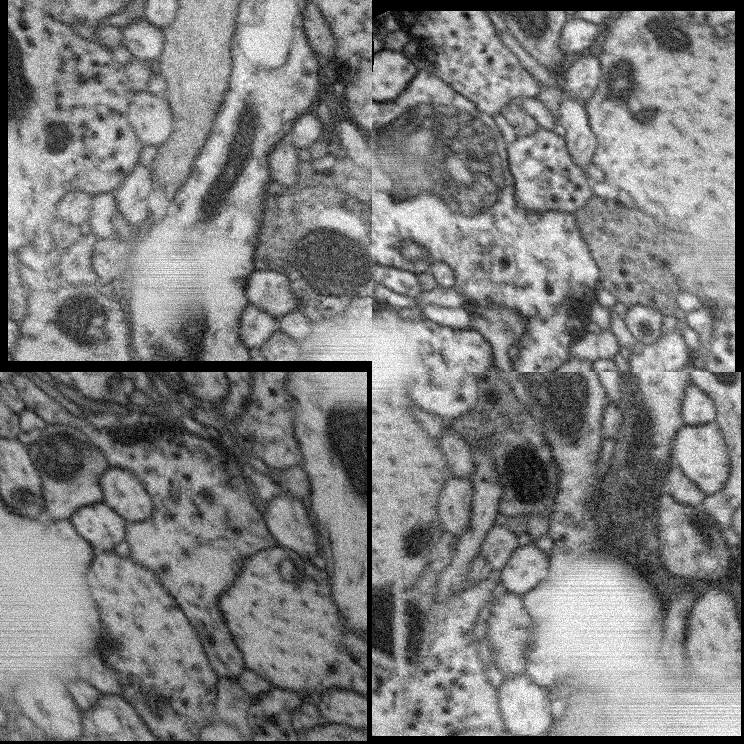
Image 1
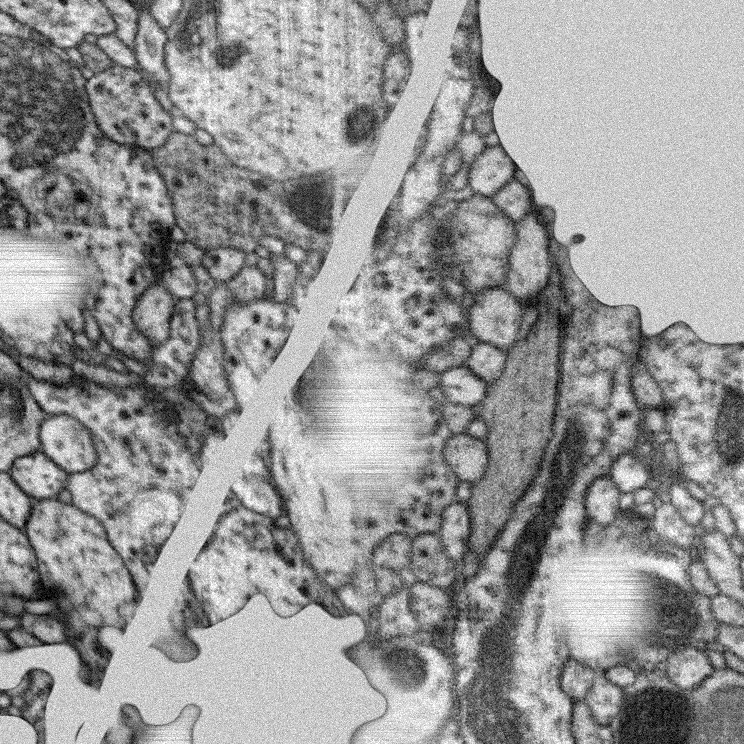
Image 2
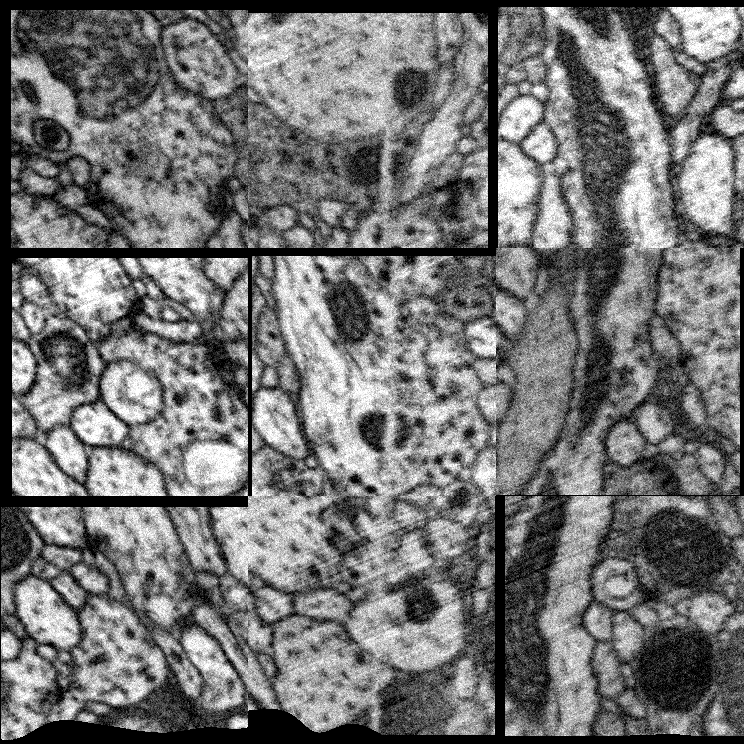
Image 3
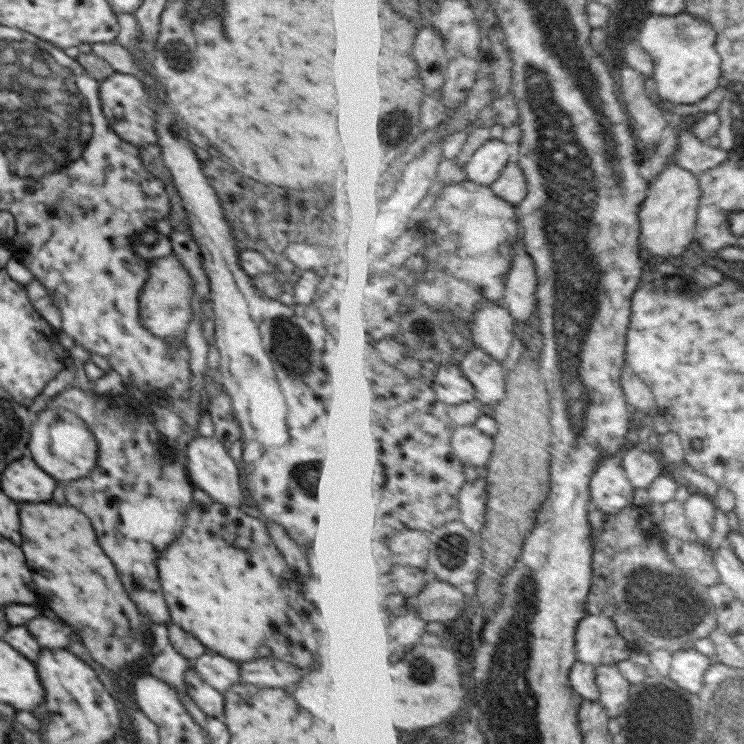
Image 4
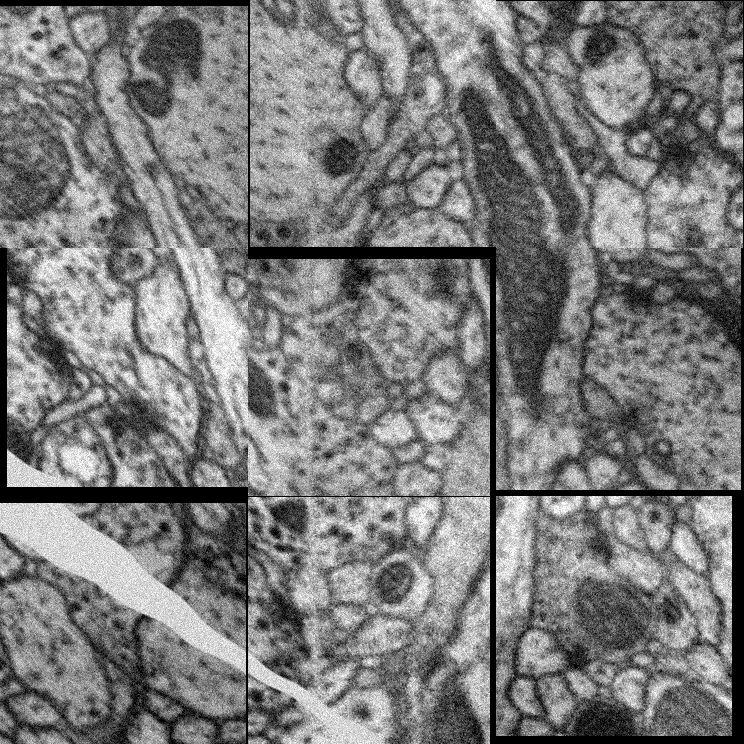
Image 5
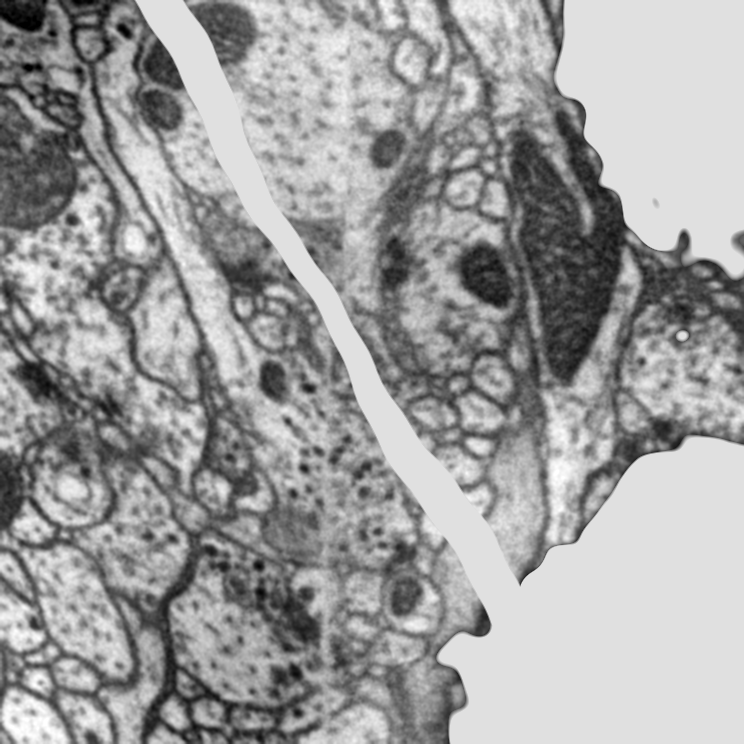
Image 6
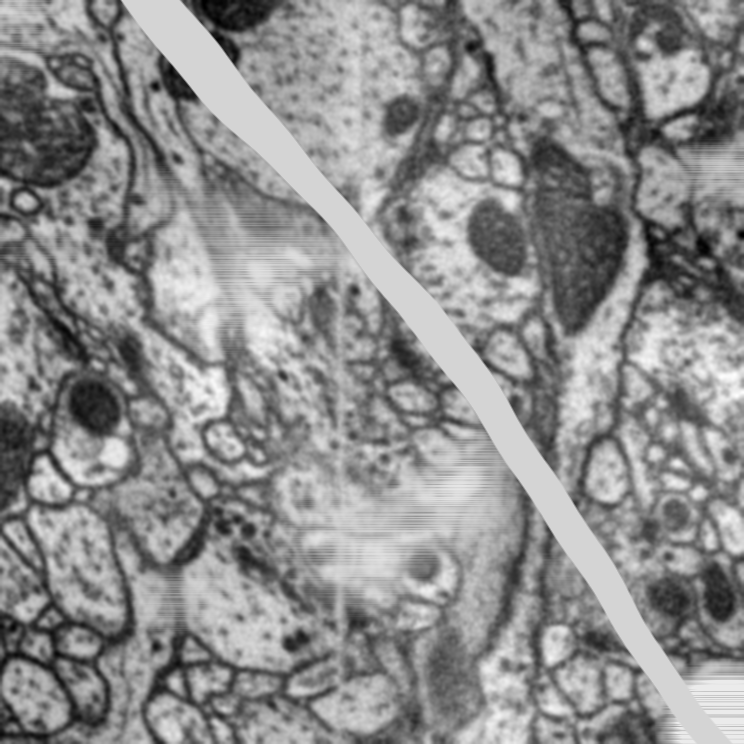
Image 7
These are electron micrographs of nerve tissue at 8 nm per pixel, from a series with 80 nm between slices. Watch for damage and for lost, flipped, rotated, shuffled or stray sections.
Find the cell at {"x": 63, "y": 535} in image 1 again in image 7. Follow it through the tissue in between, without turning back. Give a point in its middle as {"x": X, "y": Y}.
{"x": 16, "y": 530}

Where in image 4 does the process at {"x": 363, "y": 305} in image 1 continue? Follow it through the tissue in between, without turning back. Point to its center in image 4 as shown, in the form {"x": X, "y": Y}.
{"x": 691, "y": 668}

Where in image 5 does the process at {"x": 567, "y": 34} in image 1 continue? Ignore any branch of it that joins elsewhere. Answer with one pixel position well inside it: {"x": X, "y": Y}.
{"x": 91, "y": 31}

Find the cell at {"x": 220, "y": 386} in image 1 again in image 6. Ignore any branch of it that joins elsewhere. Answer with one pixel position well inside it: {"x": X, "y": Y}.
{"x": 166, "y": 342}

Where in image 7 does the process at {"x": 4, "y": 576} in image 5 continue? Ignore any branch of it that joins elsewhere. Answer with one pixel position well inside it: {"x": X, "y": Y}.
{"x": 46, "y": 486}

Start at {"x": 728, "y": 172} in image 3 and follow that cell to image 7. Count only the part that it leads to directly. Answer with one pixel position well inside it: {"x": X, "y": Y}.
{"x": 666, "y": 194}

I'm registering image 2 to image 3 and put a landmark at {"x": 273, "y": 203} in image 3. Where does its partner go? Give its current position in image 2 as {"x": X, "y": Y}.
{"x": 229, "y": 244}

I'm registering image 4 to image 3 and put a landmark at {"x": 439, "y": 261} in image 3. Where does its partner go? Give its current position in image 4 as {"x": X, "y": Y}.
{"x": 406, "y": 307}

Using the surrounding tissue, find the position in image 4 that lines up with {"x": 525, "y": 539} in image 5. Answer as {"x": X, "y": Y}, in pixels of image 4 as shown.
{"x": 578, "y": 529}

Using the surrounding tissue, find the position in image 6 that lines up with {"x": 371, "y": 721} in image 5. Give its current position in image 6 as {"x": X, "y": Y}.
{"x": 378, "y": 732}

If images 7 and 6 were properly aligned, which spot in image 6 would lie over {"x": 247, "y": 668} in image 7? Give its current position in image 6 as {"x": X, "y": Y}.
{"x": 238, "y": 703}

